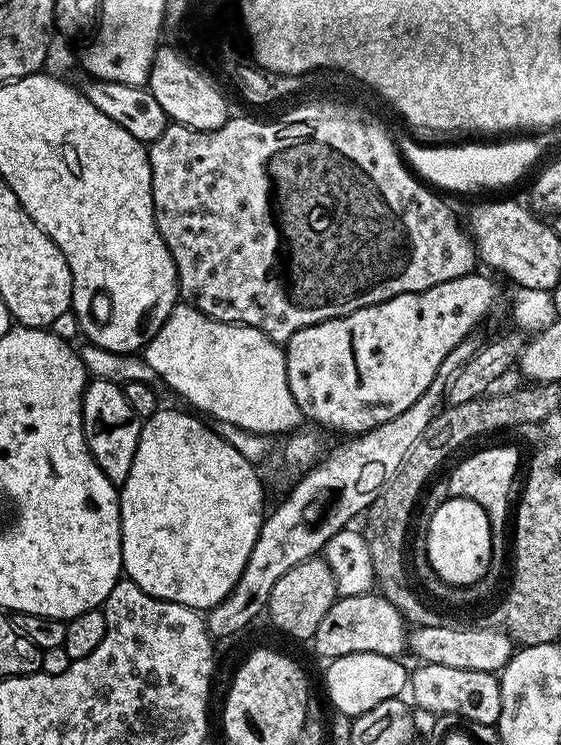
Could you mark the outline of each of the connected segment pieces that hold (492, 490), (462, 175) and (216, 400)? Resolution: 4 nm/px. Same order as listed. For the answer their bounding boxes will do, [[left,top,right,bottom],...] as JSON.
[[448,444,520,564],[402,138,540,192],[142,302,302,434]]

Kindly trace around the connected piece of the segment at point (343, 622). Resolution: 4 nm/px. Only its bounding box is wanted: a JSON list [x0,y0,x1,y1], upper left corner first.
[311,591,409,661]

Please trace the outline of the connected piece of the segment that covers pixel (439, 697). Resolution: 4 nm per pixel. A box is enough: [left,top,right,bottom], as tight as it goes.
[410,663,502,725]

